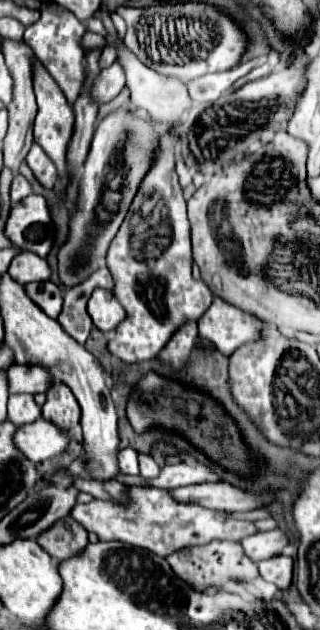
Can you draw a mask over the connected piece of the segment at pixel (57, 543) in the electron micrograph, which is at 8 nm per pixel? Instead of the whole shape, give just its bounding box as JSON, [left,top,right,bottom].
[37,516,89,560]

